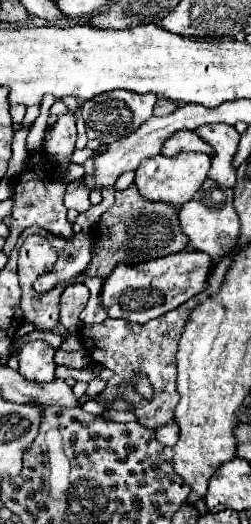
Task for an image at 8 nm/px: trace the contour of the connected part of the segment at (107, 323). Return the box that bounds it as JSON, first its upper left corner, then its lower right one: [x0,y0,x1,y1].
[81,298,197,428]

